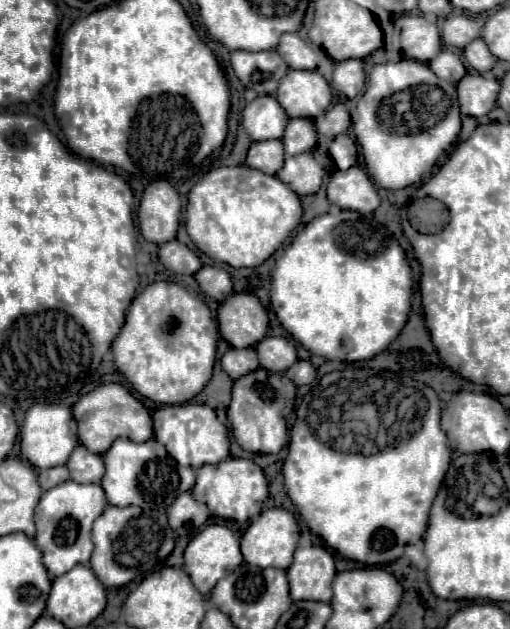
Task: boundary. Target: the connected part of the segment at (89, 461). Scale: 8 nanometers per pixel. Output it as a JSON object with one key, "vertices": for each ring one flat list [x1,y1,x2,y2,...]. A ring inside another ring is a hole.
{"vertices":[[77,445,67,461,67,469,75,483,101,483,105,465,101,455,87,451,83,445]]}

